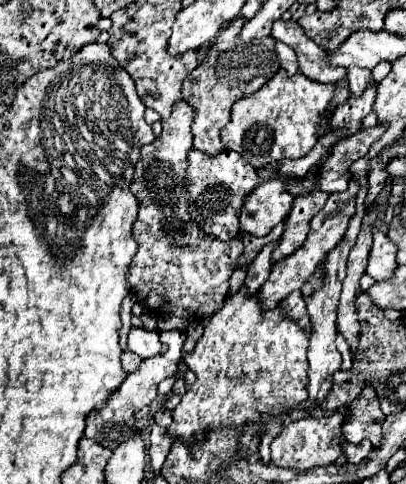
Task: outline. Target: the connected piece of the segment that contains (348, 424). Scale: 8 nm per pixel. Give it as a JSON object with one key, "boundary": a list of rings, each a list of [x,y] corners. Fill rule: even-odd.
{"boundary":[[[365,385],[361,395],[347,407],[349,417],[343,423],[343,438],[353,444],[369,439],[373,445],[379,445],[381,425],[385,415],[379,409],[379,399],[371,385]]]}

